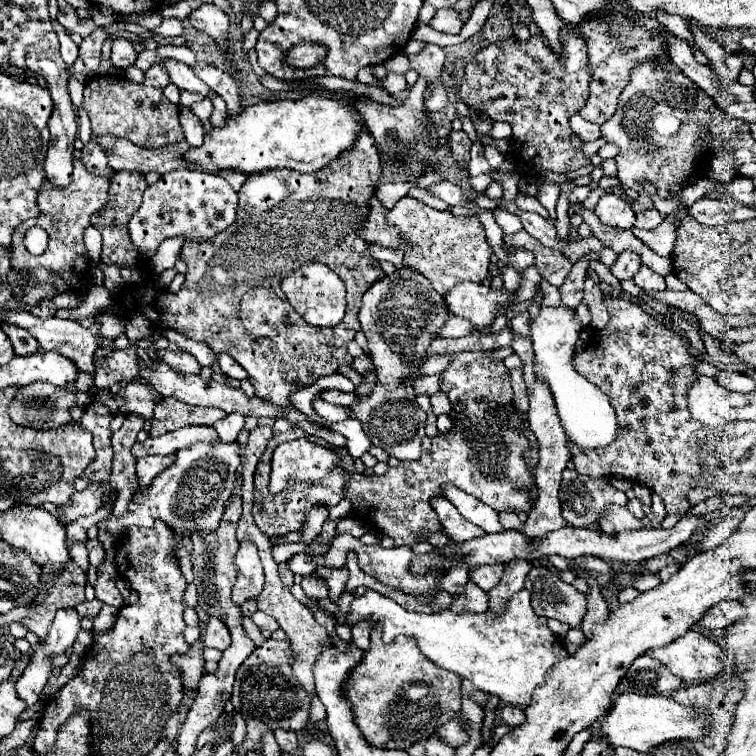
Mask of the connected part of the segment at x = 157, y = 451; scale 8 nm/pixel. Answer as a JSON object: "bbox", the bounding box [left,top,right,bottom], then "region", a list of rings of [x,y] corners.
{"bbox":[132,425,218,459],"region":[[[192,425],[184,429],[174,429],[170,433],[164,433],[160,437],[148,437],[144,443],[136,443],[132,447],[132,455],[136,459],[144,455],[172,455],[184,447],[192,447],[196,443],[212,443],[218,441],[218,431],[214,427],[204,425]]]}

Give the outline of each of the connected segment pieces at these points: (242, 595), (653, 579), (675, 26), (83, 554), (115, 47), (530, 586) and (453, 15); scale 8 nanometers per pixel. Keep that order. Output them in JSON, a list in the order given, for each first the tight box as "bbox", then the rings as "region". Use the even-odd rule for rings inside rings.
[{"bbox":[232,541,264,603],"region":[[[242,541],[236,553],[238,581],[232,591],[234,603],[244,603],[246,599],[258,597],[264,589],[264,571],[258,557],[258,549],[252,541]]]},{"bbox":[634,575,662,591],"region":[[[636,575],[636,579],[634,579],[634,587],[636,587],[638,591],[656,589],[660,583],[662,583],[660,575]]]},{"bbox":[654,11,694,47],"region":[[[656,11],[656,13],[654,13],[654,19],[660,21],[660,25],[664,25],[668,31],[676,33],[676,37],[688,41],[690,47],[694,47],[694,39],[692,39],[690,27],[688,27],[688,23],[686,23],[684,19],[680,19],[680,17],[676,17],[676,15],[668,15],[668,13],[664,13],[664,11]]]},{"bbox":[70,545,88,571],"region":[[[74,545],[72,551],[70,551],[70,557],[72,557],[84,571],[88,571],[88,551],[86,551],[84,545]]]},{"bbox":[110,37,138,69],"region":[[[120,37],[120,39],[116,39],[116,41],[112,43],[112,55],[110,55],[112,65],[116,65],[116,67],[120,67],[120,69],[126,69],[126,67],[134,65],[136,57],[138,57],[138,53],[134,51],[132,41]]]},{"bbox":[526,565,586,629],"region":[[[534,565],[526,577],[526,589],[532,595],[532,607],[536,615],[558,619],[572,629],[582,625],[586,615],[586,597],[566,585],[560,577],[544,565]]]},{"bbox":[430,9,462,35],"region":[[[438,9],[436,15],[432,17],[430,25],[436,29],[436,31],[442,31],[442,33],[452,33],[452,35],[458,35],[462,31],[462,17],[458,11],[454,9]]]}]

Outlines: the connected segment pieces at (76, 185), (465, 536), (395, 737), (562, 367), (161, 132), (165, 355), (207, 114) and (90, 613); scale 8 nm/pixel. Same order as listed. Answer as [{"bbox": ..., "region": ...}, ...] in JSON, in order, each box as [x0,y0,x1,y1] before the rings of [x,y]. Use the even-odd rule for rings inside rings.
[{"bbox":[12,159,108,295],"region":[[[74,159],[72,165],[74,165],[74,173],[72,173],[72,183],[68,187],[52,187],[52,183],[48,183],[44,179],[44,185],[42,185],[42,189],[38,193],[38,201],[36,201],[40,207],[40,215],[20,223],[12,235],[12,249],[14,249],[12,251],[12,267],[18,275],[20,287],[26,285],[30,269],[34,269],[34,267],[44,267],[44,269],[52,271],[54,275],[58,275],[66,283],[66,289],[62,291],[62,295],[84,293],[90,285],[88,279],[84,275],[80,275],[80,273],[90,273],[90,259],[88,259],[88,251],[84,245],[84,229],[90,227],[90,217],[96,211],[100,211],[100,207],[104,207],[104,203],[108,203],[108,181],[102,177],[90,175],[80,159]],[[34,225],[42,227],[50,237],[50,243],[42,255],[32,255],[24,247],[24,235]]]},{"bbox":[432,497,484,543],"region":[[[436,497],[436,499],[432,499],[432,507],[434,507],[444,531],[454,539],[454,543],[464,543],[464,541],[484,535],[484,531],[478,525],[470,523],[466,517],[462,517],[448,499]]]},{"bbox":[346,627,462,749],"region":[[[374,627],[370,635],[370,649],[364,653],[360,665],[352,671],[352,677],[348,679],[346,685],[346,693],[354,705],[354,721],[370,745],[388,749],[408,749],[416,741],[426,741],[436,731],[436,727],[440,727],[460,711],[462,701],[460,685],[462,685],[460,675],[440,669],[436,667],[436,663],[426,659],[422,651],[416,647],[416,639],[400,635],[386,645],[382,641],[380,627]]]},{"bbox":[530,305,618,451],"region":[[[564,305],[556,309],[550,307],[540,309],[540,315],[534,319],[530,327],[534,341],[534,371],[536,377],[544,381],[554,395],[558,419],[564,427],[568,441],[576,445],[580,451],[596,451],[616,441],[618,421],[616,421],[616,411],[612,409],[608,397],[594,383],[584,379],[572,365],[574,345],[578,341],[580,329],[582,323],[574,317],[572,309]]]},{"bbox":[84,63,184,147],"region":[[[156,63],[144,73],[144,83],[134,83],[118,75],[96,75],[88,79],[84,87],[84,109],[90,117],[92,135],[112,135],[128,139],[138,147],[164,147],[184,139],[180,127],[180,111],[164,97],[164,87],[170,83],[168,71],[164,65]]]},{"bbox":[158,351,200,374],"region":[[[158,351],[158,357],[162,363],[168,363],[174,371],[186,374],[199,374],[200,372],[200,363],[190,355],[190,353],[184,353],[184,351]]]},{"bbox":[196,99,214,123],"region":[[[202,99],[202,101],[196,103],[196,115],[200,117],[202,123],[208,123],[208,121],[210,121],[212,109],[214,109],[214,107],[212,107],[212,101],[210,101],[210,99]]]},{"bbox":[76,599,104,617],"region":[[[94,599],[94,601],[84,601],[76,605],[76,611],[80,613],[80,617],[96,617],[100,613],[100,607],[104,607],[104,603],[100,599]]]}]

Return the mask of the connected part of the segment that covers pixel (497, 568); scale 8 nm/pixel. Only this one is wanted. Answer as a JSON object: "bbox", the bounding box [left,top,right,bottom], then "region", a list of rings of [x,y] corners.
{"bbox":[470,565,504,591],"region":[[[484,565],[484,567],[470,569],[470,579],[484,591],[490,591],[492,587],[496,587],[502,575],[504,575],[504,565]]]}

